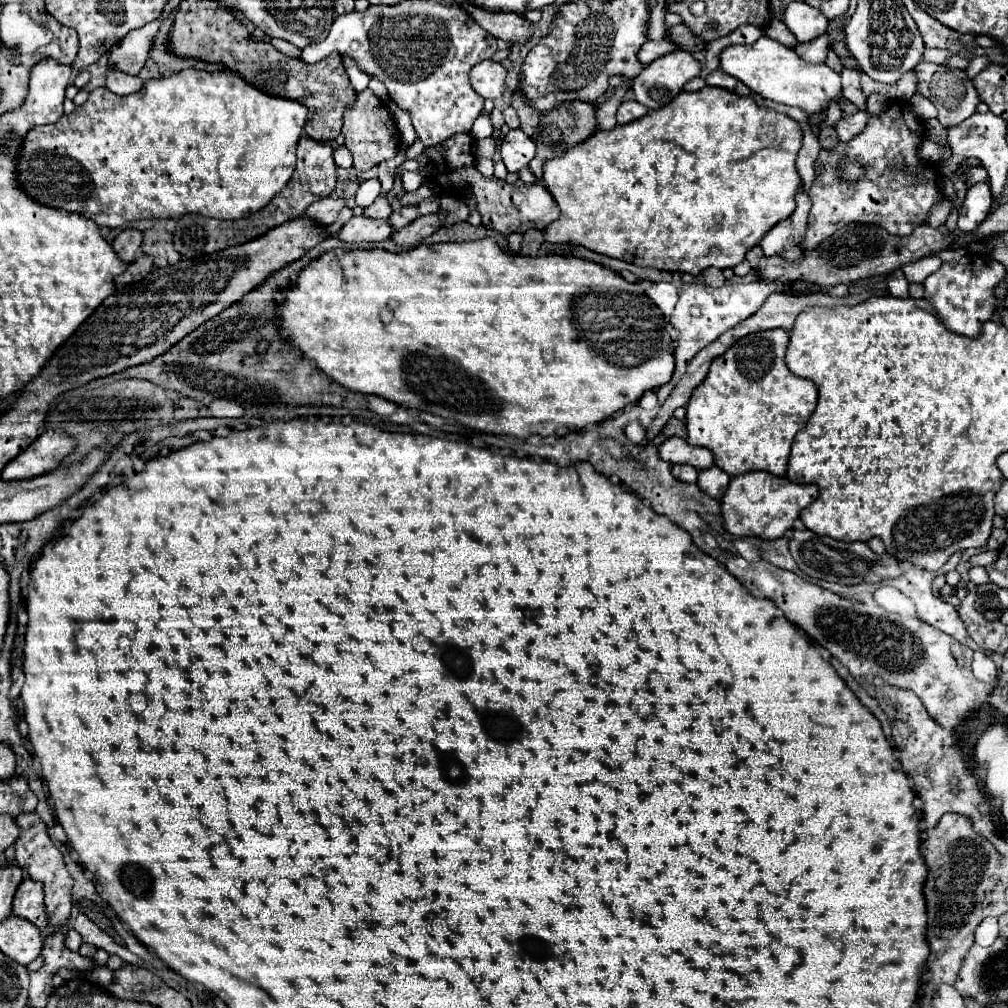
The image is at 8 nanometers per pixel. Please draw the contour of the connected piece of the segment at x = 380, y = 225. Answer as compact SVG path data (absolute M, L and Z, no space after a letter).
M351 217L341 231L337 233L337 239L347 241L347 243L373 243L373 241L385 241L391 235L391 227L387 221L375 221L375 219L367 219L367 217Z

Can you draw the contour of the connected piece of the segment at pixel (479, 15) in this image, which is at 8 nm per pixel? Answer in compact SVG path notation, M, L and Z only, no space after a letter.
M469 3L463 5L463 9L493 37L503 39L507 43L521 43L525 45L533 37L533 25L523 17L515 13L491 13L483 11L479 7L473 7Z

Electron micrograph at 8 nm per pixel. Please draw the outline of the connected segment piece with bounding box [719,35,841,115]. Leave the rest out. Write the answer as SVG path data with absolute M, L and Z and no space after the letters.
M761 37L751 45L729 45L719 55L719 69L727 75L745 83L753 93L761 95L763 99L771 99L783 105L799 107L811 115L821 113L823 105L829 101L837 101L841 97L841 75L835 73L827 65L813 65L803 61L793 49L785 45Z

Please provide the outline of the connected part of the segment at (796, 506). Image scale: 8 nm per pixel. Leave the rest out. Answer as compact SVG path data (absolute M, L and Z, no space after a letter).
M751 471L737 477L731 477L725 495L721 497L721 515L723 527L727 533L735 537L761 537L761 539L779 539L787 531L793 529L795 519L799 513L811 505L819 489L815 485L797 485L785 477L765 477L771 473L765 471Z

